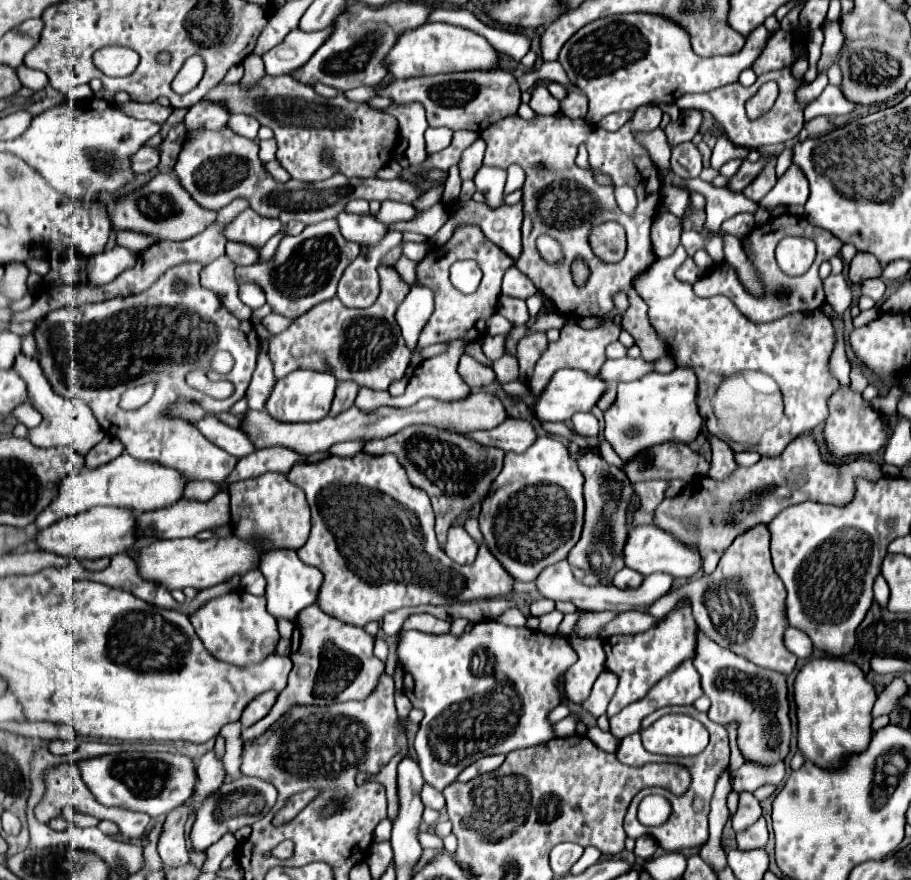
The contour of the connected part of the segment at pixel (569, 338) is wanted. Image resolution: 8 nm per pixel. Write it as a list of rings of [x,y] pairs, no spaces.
[[[616,292],[614,294],[614,308],[602,316],[602,324],[598,328],[592,330],[584,330],[578,324],[566,324],[560,330],[560,338],[556,342],[548,342],[548,348],[542,352],[540,360],[534,366],[534,372],[528,380],[528,390],[532,396],[538,396],[540,390],[544,390],[544,384],[548,384],[548,378],[560,370],[560,368],[578,368],[584,370],[588,374],[596,374],[600,370],[600,366],[606,362],[606,346],[610,342],[616,342],[620,336],[620,326],[614,324],[614,318],[618,316],[618,312],[626,312],[628,310],[628,296],[626,292]]]

